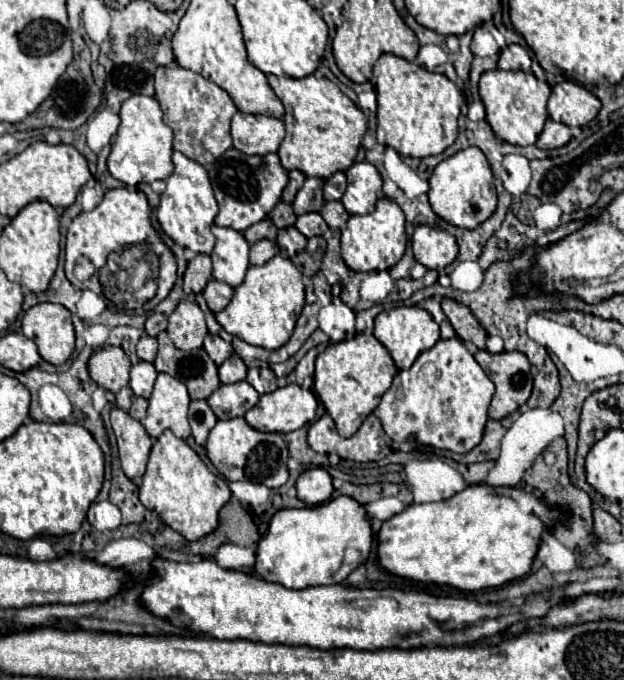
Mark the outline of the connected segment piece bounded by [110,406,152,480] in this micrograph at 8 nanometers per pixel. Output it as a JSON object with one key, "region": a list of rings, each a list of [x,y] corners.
{"region":[[[114,406],[110,412],[110,422],[118,438],[122,470],[130,480],[134,480],[142,476],[146,470],[152,440],[144,430],[144,426],[138,420],[130,418],[126,410],[120,410]]]}

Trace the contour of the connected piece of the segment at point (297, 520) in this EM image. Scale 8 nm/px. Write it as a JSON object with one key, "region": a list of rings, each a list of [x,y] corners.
{"region":[[[350,496],[332,498],[326,504],[280,510],[270,520],[268,532],[258,542],[256,574],[268,582],[302,590],[306,586],[342,584],[352,570],[364,564],[372,550],[372,524],[366,504]]]}

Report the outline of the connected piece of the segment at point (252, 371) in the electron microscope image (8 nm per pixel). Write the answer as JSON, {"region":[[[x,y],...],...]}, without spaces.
{"region":[[[269,367],[249,368],[246,380],[258,390],[260,395],[273,392],[278,388],[277,377]]]}

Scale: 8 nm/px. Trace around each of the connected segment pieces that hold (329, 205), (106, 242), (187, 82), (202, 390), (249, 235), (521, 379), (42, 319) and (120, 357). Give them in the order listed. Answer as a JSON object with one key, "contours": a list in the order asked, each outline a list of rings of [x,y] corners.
{"contours":[[[[326,202],[320,210],[322,218],[326,220],[326,224],[330,226],[330,230],[342,230],[350,218],[350,214],[346,212],[346,208],[342,206],[342,202]]],[[[116,188],[116,190],[108,190],[104,194],[104,200],[90,212],[80,212],[72,224],[68,226],[65,244],[65,275],[68,276],[68,280],[78,286],[78,288],[90,288],[92,292],[96,292],[98,296],[102,296],[102,288],[100,288],[100,282],[98,282],[98,276],[92,276],[88,282],[78,282],[72,274],[74,270],[74,262],[80,258],[80,256],[86,256],[94,262],[96,268],[102,268],[106,264],[106,258],[110,252],[118,250],[120,246],[126,246],[126,244],[148,244],[156,256],[160,258],[160,276],[158,276],[158,290],[154,294],[152,300],[148,300],[144,306],[142,306],[142,314],[148,314],[152,312],[170,292],[170,288],[174,286],[176,282],[176,260],[174,260],[174,254],[166,248],[166,244],[160,240],[160,236],[156,234],[156,230],[152,228],[150,224],[150,206],[148,206],[148,200],[142,192],[130,192],[126,188]]],[[[178,64],[158,66],[154,74],[156,100],[162,106],[164,122],[174,132],[174,150],[182,152],[186,158],[206,166],[220,158],[230,146],[230,120],[238,112],[232,98],[210,80],[204,80],[200,74],[186,70]]],[[[166,332],[158,334],[156,338],[160,344],[158,356],[154,360],[156,370],[168,372],[170,376],[184,382],[190,400],[204,400],[220,386],[218,368],[202,348],[192,352],[182,352],[174,348]]],[[[264,218],[262,222],[256,222],[254,226],[250,226],[250,228],[244,232],[244,238],[246,238],[250,244],[254,244],[254,242],[258,242],[258,240],[264,240],[264,238],[276,240],[276,232],[278,232],[278,228],[272,224],[272,220],[270,220],[270,218]]],[[[478,350],[474,358],[484,368],[488,378],[496,384],[496,392],[492,396],[488,410],[490,418],[494,420],[506,418],[530,398],[532,368],[522,352],[490,354],[486,350]]],[[[42,302],[22,316],[22,332],[36,342],[40,356],[58,366],[74,352],[74,326],[62,304]]],[[[106,346],[96,350],[88,362],[90,378],[104,390],[118,392],[128,384],[130,358],[118,346]]]]}

